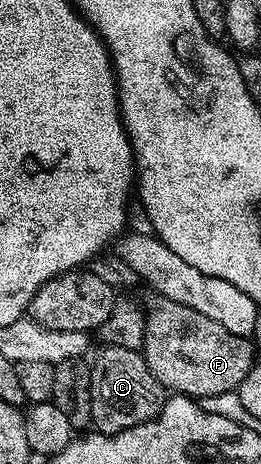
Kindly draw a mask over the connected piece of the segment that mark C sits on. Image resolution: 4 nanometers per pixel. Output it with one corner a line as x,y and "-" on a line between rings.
103,346
91,364
92,421
97,432
116,435
155,419
166,402
166,392
150,372
143,354
132,348

